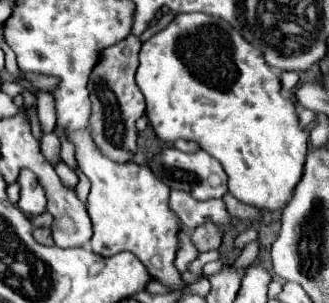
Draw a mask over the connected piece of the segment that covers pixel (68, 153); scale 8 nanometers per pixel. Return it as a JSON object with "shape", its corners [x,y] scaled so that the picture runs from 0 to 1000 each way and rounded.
{"shape":[[[173,416],[164,422],[164,436],[185,469],[182,515],[191,525],[191,535],[201,538],[216,561],[228,564],[231,528],[225,521],[225,479],[191,446],[191,436]]]}

